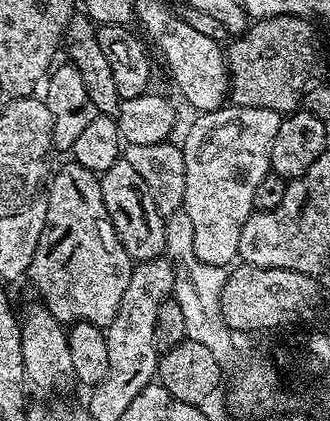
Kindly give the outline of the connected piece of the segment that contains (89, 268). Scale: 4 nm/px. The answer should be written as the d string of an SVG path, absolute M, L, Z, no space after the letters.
M68 161L65 167L60 167L57 171L55 168L46 187L46 198L46 226L42 229L42 237L38 237L38 249L34 249L27 278L32 279L37 293L44 298L41 299L43 306L47 307L48 312L61 325L93 323L95 327L107 329L118 313L118 305L122 301L122 293L126 293L126 285L130 285L134 260L128 256L126 249L122 249L118 233L114 233L114 225L102 201L97 172Z

